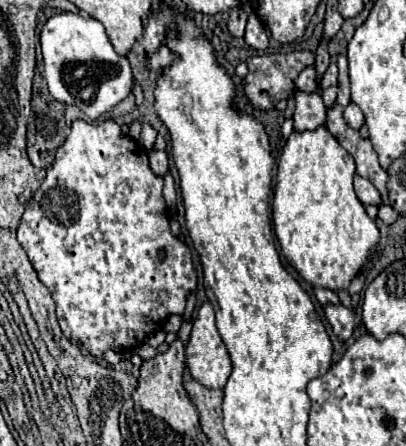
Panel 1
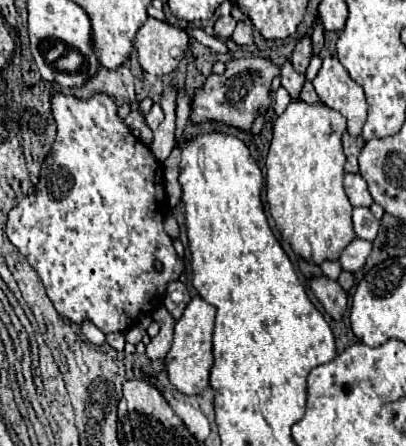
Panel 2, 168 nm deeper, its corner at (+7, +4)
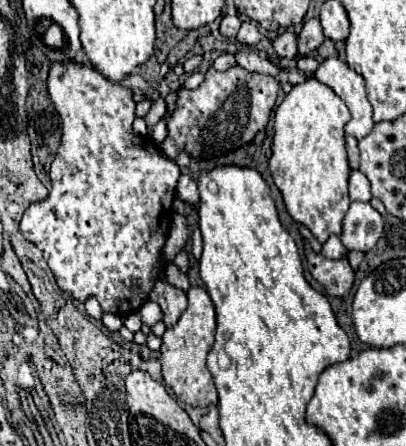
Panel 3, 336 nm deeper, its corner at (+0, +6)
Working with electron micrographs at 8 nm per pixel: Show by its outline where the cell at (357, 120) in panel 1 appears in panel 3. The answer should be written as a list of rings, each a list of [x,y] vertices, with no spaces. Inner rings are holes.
[[[316,78],[296,84],[274,116],[274,142],[270,172],[274,184],[284,196],[288,214],[296,224],[306,226],[320,244],[332,234],[342,234],[342,220],[350,208],[348,198],[348,158],[344,142],[344,124],[350,120],[346,104]]]

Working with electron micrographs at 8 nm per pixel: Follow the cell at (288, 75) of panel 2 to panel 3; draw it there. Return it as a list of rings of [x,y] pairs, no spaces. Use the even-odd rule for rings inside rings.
[[[292,32],[280,34],[280,36],[274,40],[272,46],[274,46],[276,54],[280,54],[280,58],[292,60],[292,58],[296,58],[296,54],[298,54],[298,50],[296,50],[296,36],[294,36]]]

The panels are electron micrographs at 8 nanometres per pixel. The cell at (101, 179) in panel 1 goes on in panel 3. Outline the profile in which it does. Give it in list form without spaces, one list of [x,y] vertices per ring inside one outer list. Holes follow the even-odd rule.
[[[70,62],[52,64],[48,92],[62,118],[62,142],[50,166],[50,194],[26,208],[20,220],[20,234],[42,250],[60,290],[68,292],[74,300],[86,302],[94,296],[104,312],[114,316],[134,314],[148,300],[166,264],[162,248],[168,236],[172,220],[170,208],[182,172],[174,160],[164,158],[158,144],[148,136],[132,132],[132,122],[136,118],[132,90],[106,80],[94,68]]]

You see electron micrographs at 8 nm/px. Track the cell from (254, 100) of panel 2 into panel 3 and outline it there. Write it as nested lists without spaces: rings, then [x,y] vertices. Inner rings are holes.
[[[238,64],[226,72],[210,68],[196,90],[180,90],[176,112],[168,118],[168,138],[160,146],[164,156],[174,160],[180,150],[186,150],[194,158],[206,158],[248,144],[258,130],[266,128],[278,88],[280,84],[276,78],[248,72]]]

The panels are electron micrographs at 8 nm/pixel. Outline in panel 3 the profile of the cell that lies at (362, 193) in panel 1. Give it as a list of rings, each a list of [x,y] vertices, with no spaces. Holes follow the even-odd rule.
[[[360,170],[350,172],[350,200],[360,200],[360,202],[370,202],[370,182]]]

